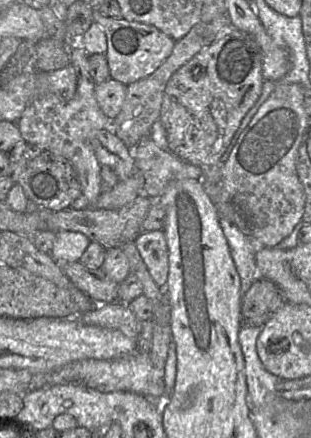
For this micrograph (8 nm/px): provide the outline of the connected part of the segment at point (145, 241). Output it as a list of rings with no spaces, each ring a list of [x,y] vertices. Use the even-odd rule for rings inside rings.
[[[164,231],[142,232],[134,243],[156,285],[165,287],[168,279],[169,261]]]

